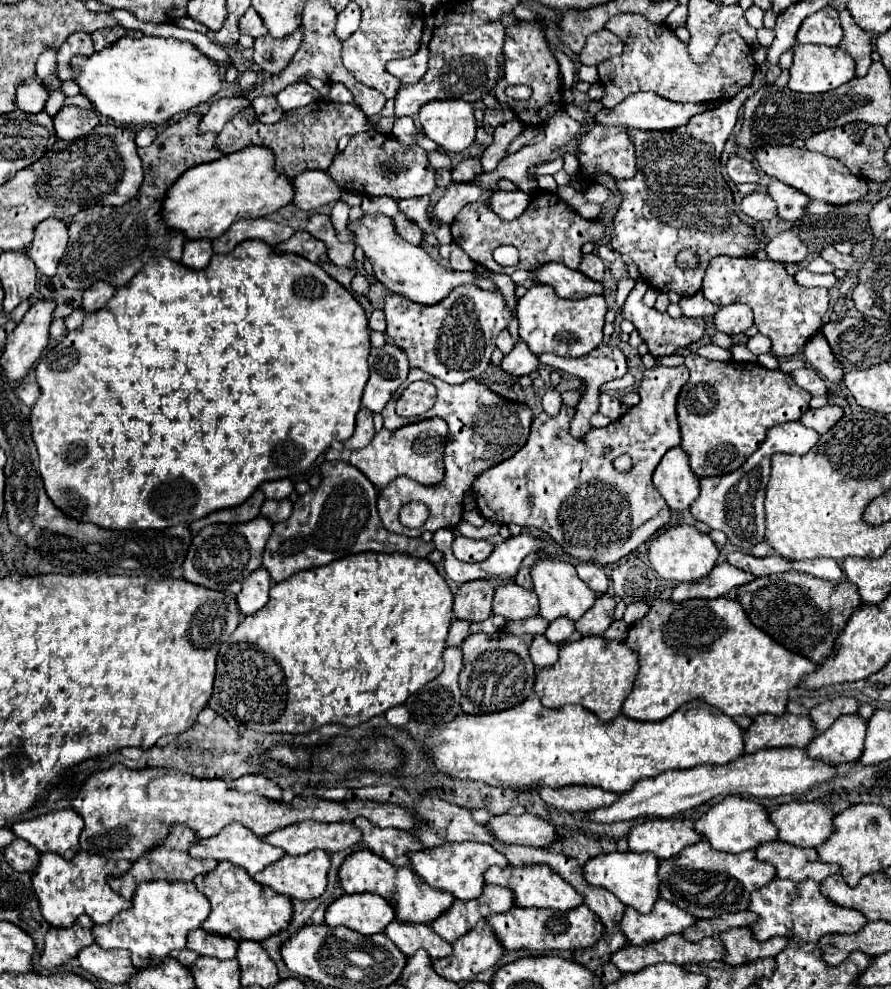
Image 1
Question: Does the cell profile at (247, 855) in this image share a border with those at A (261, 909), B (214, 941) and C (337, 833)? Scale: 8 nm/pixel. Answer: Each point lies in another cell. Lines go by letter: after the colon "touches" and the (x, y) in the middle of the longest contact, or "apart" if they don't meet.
A: touches (237, 866)
B: apart
C: touches (273, 845)

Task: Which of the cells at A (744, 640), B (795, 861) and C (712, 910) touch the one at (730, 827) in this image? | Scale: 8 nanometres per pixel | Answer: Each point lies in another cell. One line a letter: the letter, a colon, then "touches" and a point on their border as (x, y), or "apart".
A: apart
B: touches (764, 843)
C: touches (723, 851)

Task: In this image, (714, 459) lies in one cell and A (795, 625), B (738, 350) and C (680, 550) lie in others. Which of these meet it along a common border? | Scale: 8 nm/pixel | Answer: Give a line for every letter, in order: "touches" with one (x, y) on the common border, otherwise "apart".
A: apart
B: touches (745, 361)
C: apart

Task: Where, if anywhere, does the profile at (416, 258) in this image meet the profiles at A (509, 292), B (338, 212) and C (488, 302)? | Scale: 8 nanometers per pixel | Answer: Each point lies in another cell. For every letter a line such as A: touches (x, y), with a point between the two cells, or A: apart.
A: touches (487, 277)
B: touches (346, 228)
C: touches (445, 296)

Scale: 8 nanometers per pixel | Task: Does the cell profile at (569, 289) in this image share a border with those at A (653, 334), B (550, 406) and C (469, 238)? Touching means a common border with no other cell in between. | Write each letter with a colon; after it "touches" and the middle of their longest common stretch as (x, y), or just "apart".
A: apart
B: apart
C: touches (556, 262)

